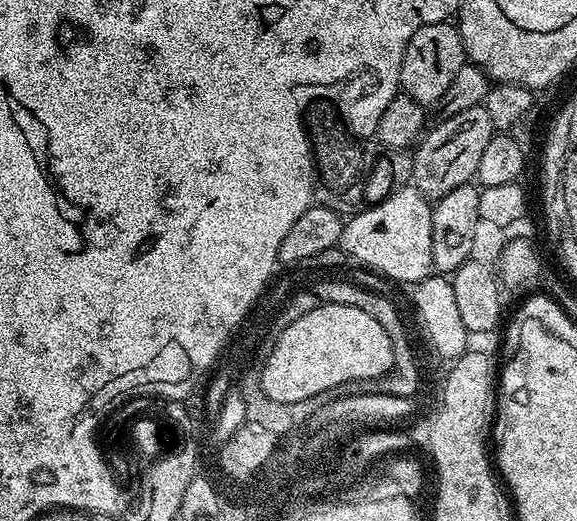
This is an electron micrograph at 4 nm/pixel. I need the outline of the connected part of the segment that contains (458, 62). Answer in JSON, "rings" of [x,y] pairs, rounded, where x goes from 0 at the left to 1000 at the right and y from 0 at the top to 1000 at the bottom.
{"rings":[[[776,40],[745,44],[724,60],[711,75],[704,98],[697,106],[693,131],[693,171],[711,182],[737,205],[768,196],[780,159],[787,159],[787,144],[808,123],[804,84],[797,73],[797,58],[789,46]]]}

